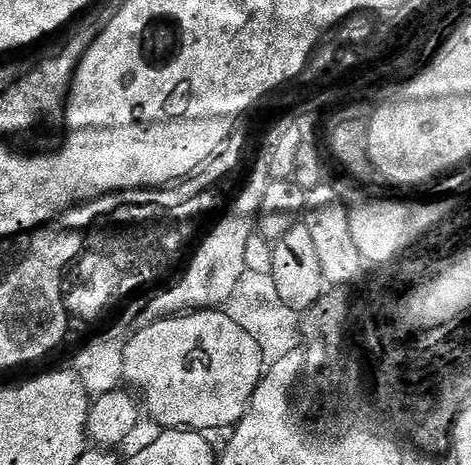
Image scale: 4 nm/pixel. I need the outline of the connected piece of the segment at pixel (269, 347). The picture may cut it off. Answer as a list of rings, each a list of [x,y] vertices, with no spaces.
[[[247,269],[237,281],[223,310],[227,317],[232,318],[237,325],[245,329],[254,339],[257,339],[259,348],[262,349],[264,358],[270,362],[285,357],[286,354],[296,351],[301,344],[300,314],[285,306],[278,296],[277,285],[274,284],[271,274],[256,273]]]

